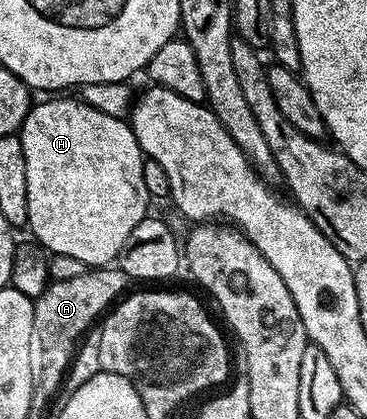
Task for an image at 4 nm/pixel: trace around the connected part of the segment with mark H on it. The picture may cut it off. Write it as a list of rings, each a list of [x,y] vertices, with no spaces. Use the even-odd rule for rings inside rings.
[[[46,97],[43,98],[46,99],[43,103],[35,102],[30,108],[28,117],[24,117],[24,125],[20,132],[20,138],[24,145],[24,169],[28,173],[28,231],[35,235],[33,238],[51,256],[76,257],[76,261],[83,263],[87,269],[104,267],[117,260],[124,241],[128,241],[128,233],[132,233],[132,229],[136,229],[136,225],[140,225],[140,221],[147,218],[149,211],[146,210],[149,209],[150,203],[152,204],[152,197],[144,185],[146,159],[126,119],[108,117],[108,113],[100,113],[100,109],[92,109],[92,105],[82,102],[78,97],[62,98],[66,97]]]

